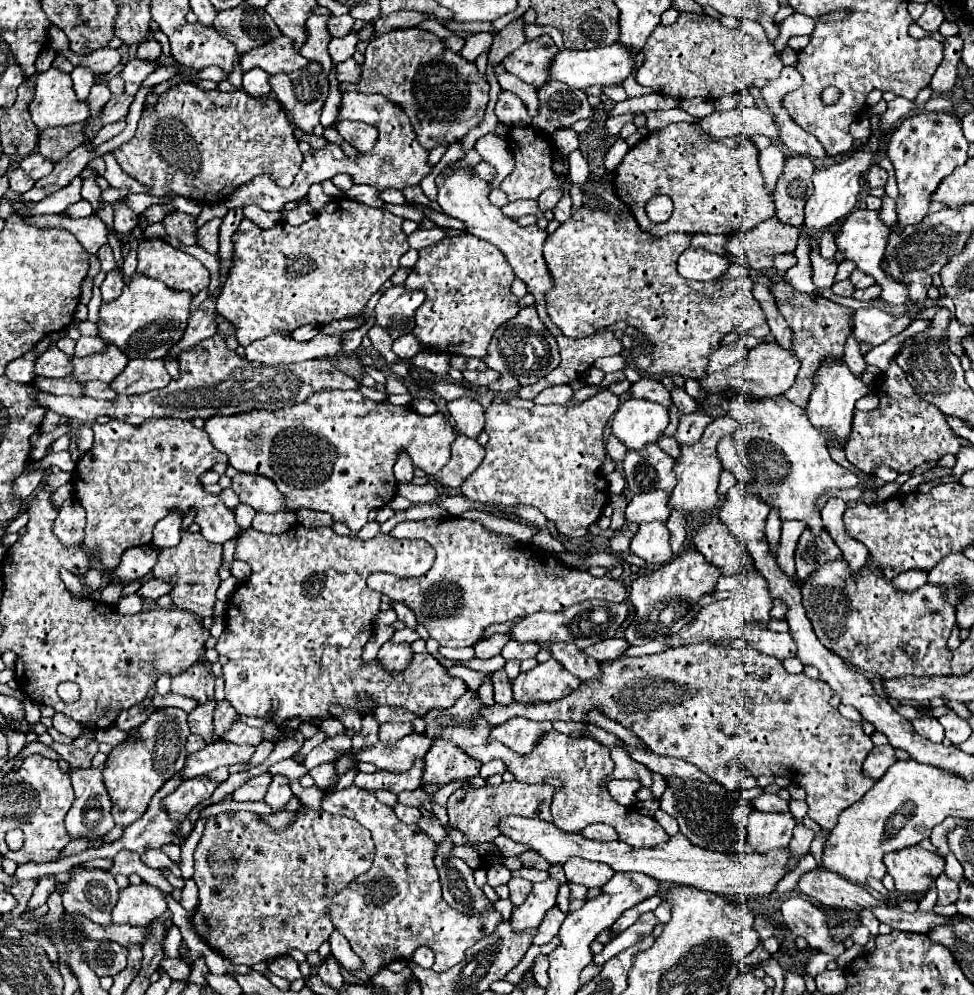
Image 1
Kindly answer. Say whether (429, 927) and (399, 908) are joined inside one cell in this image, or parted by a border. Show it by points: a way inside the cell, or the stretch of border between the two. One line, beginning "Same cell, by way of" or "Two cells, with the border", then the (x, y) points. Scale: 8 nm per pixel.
Same cell, by way of (416, 915)

